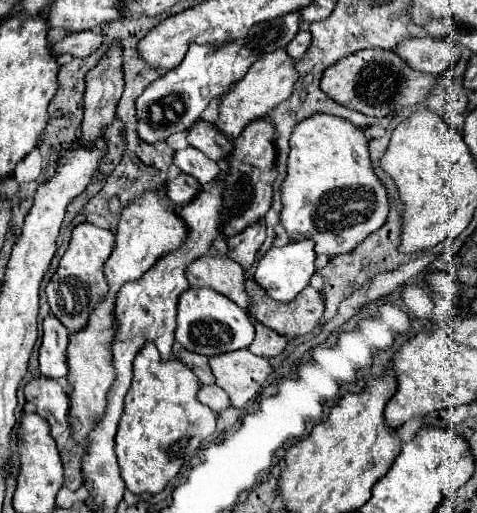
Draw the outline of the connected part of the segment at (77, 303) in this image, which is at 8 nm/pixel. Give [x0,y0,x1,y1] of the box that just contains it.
[46,221,114,331]

